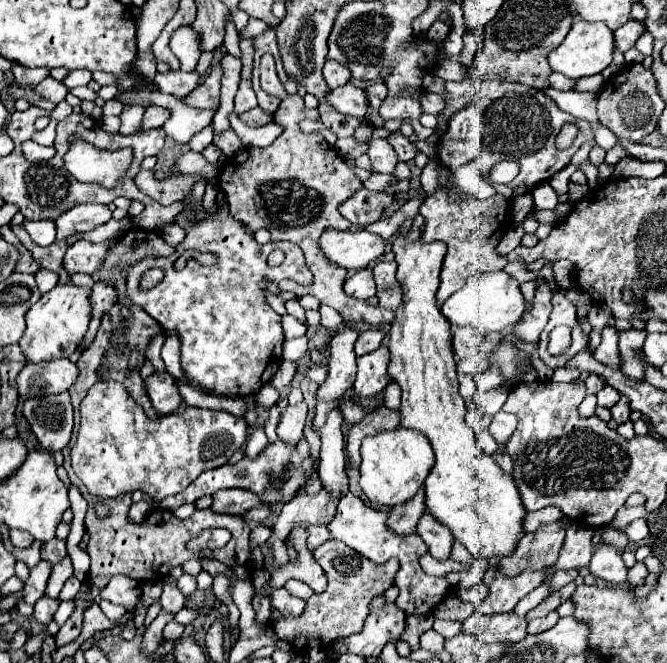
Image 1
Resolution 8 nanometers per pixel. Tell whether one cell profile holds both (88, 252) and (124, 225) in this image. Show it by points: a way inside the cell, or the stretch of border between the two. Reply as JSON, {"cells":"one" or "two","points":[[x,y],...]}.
{"cells":"two","points":[[68,248],[72,247],[79,240],[90,241],[90,243],[102,243],[107,239],[113,239],[113,237],[115,237],[117,233],[123,234]]}

